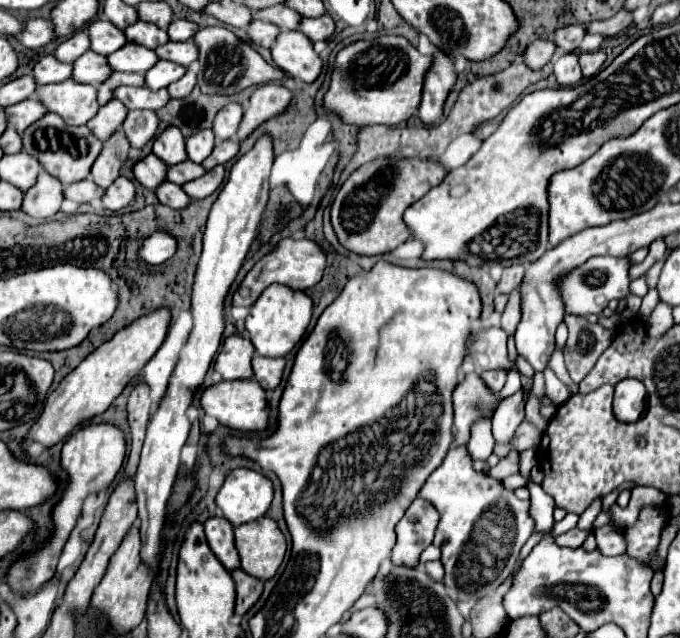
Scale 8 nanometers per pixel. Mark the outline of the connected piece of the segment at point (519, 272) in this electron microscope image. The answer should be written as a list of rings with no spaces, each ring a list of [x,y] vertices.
[[[510,266],[502,272],[502,278],[498,282],[498,292],[502,294],[510,294],[512,290],[516,290],[520,286],[520,282],[524,280],[524,266]]]

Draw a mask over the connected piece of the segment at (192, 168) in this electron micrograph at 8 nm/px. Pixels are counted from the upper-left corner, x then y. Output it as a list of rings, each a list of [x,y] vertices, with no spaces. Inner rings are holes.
[[[184,160],[180,164],[174,164],[174,166],[168,166],[168,172],[166,172],[166,178],[178,186],[182,186],[184,182],[188,180],[194,180],[194,178],[200,178],[206,170],[196,164],[196,162],[190,162],[190,160]]]

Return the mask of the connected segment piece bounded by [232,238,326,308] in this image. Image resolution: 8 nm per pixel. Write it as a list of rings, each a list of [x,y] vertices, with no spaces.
[[[284,238],[284,240],[280,240],[274,246],[272,252],[268,252],[264,258],[260,258],[252,266],[252,270],[244,276],[242,284],[232,294],[232,306],[246,306],[246,308],[250,308],[256,302],[256,298],[260,296],[260,292],[264,288],[268,288],[270,284],[274,284],[274,282],[286,284],[286,286],[296,288],[296,290],[310,288],[310,286],[314,286],[322,278],[324,266],[326,266],[326,254],[322,252],[322,248],[316,242],[312,242],[308,238],[302,238],[302,240]]]

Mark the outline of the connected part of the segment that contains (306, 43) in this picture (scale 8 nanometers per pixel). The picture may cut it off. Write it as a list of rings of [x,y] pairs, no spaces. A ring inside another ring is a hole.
[[[300,30],[280,32],[270,52],[278,68],[302,82],[316,80],[322,70],[322,60],[314,52],[312,42]]]

